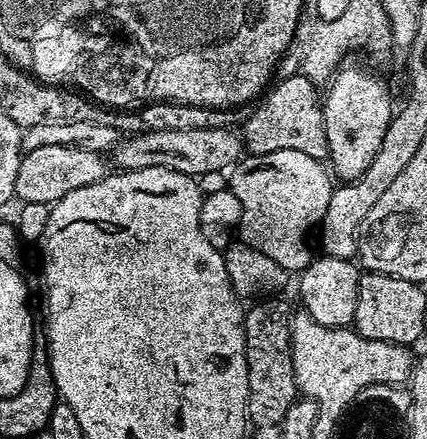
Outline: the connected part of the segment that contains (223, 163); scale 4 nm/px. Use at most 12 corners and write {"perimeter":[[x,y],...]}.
{"perimeter":[[232,127],[155,130],[122,139],[121,170],[159,166],[194,178],[243,156]]}

